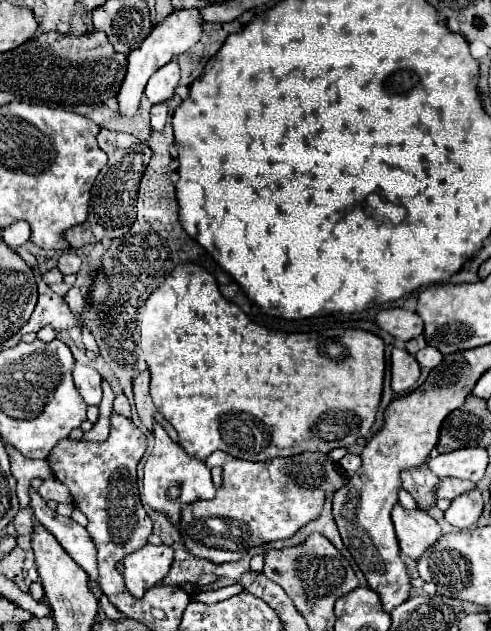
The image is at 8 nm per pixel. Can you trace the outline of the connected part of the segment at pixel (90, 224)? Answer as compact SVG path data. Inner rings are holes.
M100 130L98 146L108 154L108 162L100 170L92 186L88 218L80 226L72 226L64 232L64 238L68 240L72 248L80 248L84 244L96 244L104 238L120 238L130 230L130 226L136 220L134 208L136 208L136 198L138 198L138 184L152 158L152 150L148 148L148 144L126 132Z

